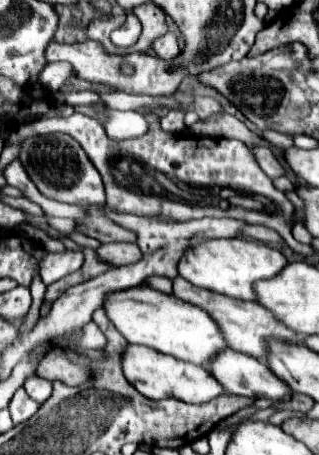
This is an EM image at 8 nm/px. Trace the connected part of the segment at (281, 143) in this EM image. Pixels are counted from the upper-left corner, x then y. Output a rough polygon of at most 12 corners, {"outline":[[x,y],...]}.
{"outline":[[263,132],[263,136],[283,150],[293,146],[291,134]]}

